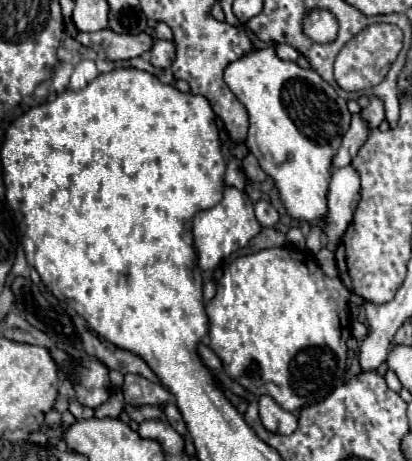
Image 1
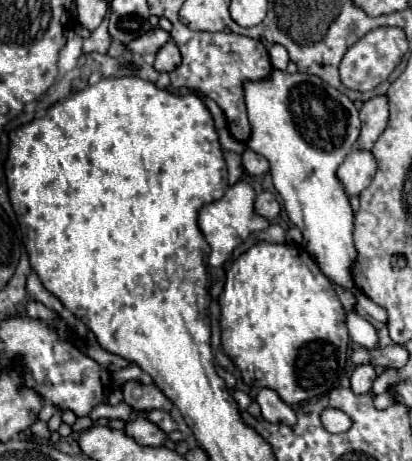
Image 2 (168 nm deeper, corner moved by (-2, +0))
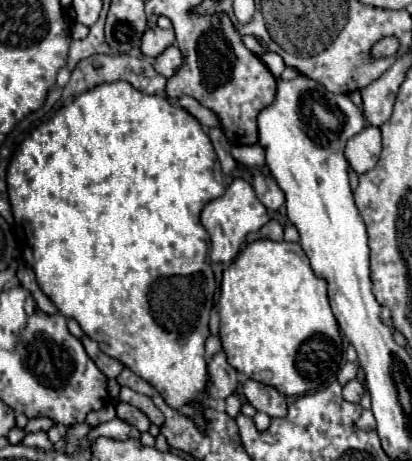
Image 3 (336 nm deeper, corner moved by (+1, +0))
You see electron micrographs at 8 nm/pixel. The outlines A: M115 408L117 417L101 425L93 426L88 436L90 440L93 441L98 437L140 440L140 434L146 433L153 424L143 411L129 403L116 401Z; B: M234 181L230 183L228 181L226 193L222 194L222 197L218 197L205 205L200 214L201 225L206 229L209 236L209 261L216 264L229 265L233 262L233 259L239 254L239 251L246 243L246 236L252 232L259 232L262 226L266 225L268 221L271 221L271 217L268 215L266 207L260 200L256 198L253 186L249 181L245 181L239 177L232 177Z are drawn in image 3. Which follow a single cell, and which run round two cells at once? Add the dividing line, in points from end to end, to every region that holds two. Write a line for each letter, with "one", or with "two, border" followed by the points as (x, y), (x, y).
A: two, border (117, 416), (132, 424), (141, 432)
B: one

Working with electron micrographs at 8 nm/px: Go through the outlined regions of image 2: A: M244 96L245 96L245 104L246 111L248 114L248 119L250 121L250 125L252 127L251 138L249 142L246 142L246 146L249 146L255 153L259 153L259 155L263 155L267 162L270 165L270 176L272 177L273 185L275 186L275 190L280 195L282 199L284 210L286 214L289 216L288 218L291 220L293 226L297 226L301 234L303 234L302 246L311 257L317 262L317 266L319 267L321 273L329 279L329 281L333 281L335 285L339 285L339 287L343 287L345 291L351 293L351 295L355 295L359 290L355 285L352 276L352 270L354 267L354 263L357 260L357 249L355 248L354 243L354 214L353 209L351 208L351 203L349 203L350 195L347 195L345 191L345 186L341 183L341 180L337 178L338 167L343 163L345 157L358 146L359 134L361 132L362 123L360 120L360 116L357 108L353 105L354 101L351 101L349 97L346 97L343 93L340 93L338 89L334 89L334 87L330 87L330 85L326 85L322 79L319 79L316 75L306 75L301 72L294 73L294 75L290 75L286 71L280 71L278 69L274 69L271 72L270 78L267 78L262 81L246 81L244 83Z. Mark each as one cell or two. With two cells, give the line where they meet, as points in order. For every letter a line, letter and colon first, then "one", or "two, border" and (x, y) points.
A: one

